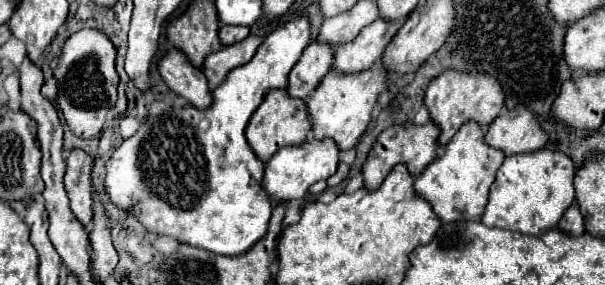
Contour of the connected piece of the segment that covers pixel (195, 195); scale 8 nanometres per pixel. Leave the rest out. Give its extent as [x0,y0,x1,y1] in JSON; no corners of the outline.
[105,16,309,256]

